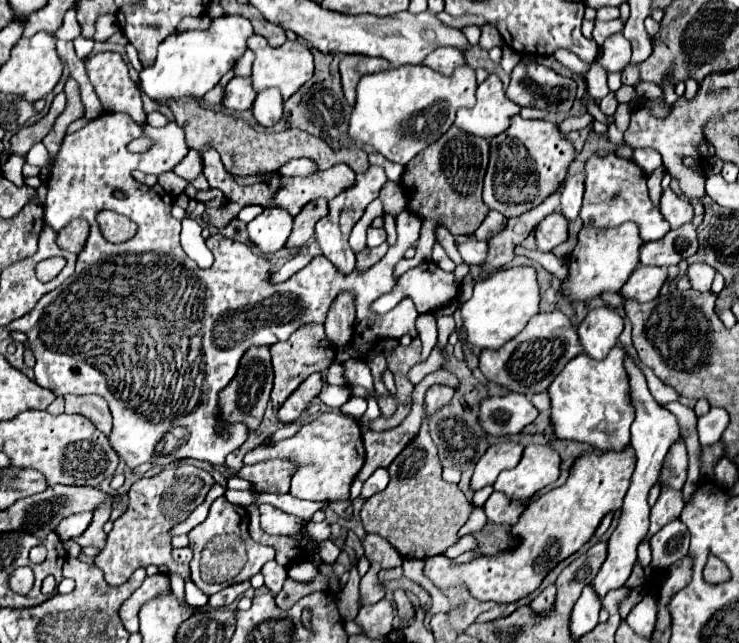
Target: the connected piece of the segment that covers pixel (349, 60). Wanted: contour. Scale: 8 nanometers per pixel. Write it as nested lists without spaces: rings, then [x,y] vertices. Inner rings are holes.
[[[348,54],[340,62],[340,76],[342,76],[342,90],[350,106],[356,102],[356,84],[360,76],[364,74],[374,74],[388,70],[390,62],[384,58],[370,58],[370,56],[360,56],[360,54]]]

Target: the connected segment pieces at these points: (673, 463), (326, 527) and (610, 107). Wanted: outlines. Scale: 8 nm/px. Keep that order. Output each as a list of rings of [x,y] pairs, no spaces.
[[[680,440],[672,446],[672,450],[668,452],[668,458],[664,462],[662,474],[660,474],[660,482],[668,484],[676,490],[682,490],[684,482],[687,479],[688,456],[684,441]]]
[[[326,520],[320,522],[320,524],[308,522],[308,524],[306,524],[306,530],[308,530],[308,534],[310,534],[310,537],[316,542],[324,542],[324,540],[330,538],[330,524],[328,524]]]
[[[610,92],[606,97],[604,97],[599,104],[601,111],[606,116],[612,116],[616,112],[618,107],[618,102],[615,98],[615,93]]]

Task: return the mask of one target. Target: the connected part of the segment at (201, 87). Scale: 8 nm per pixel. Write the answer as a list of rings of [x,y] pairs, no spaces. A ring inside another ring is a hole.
[[[222,16],[218,20],[212,20],[210,28],[200,32],[200,30],[190,30],[184,34],[172,34],[160,44],[160,56],[154,66],[144,68],[140,72],[140,86],[146,96],[158,100],[158,98],[180,98],[180,96],[196,96],[202,98],[208,90],[212,90],[220,78],[232,68],[232,64],[246,52],[246,40],[252,36],[252,24],[250,20],[242,16]]]

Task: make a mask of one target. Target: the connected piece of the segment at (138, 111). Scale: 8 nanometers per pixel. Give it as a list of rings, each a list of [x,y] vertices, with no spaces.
[[[104,52],[86,58],[86,72],[106,112],[126,112],[136,124],[146,126],[140,88],[130,80],[128,66],[120,54]]]

